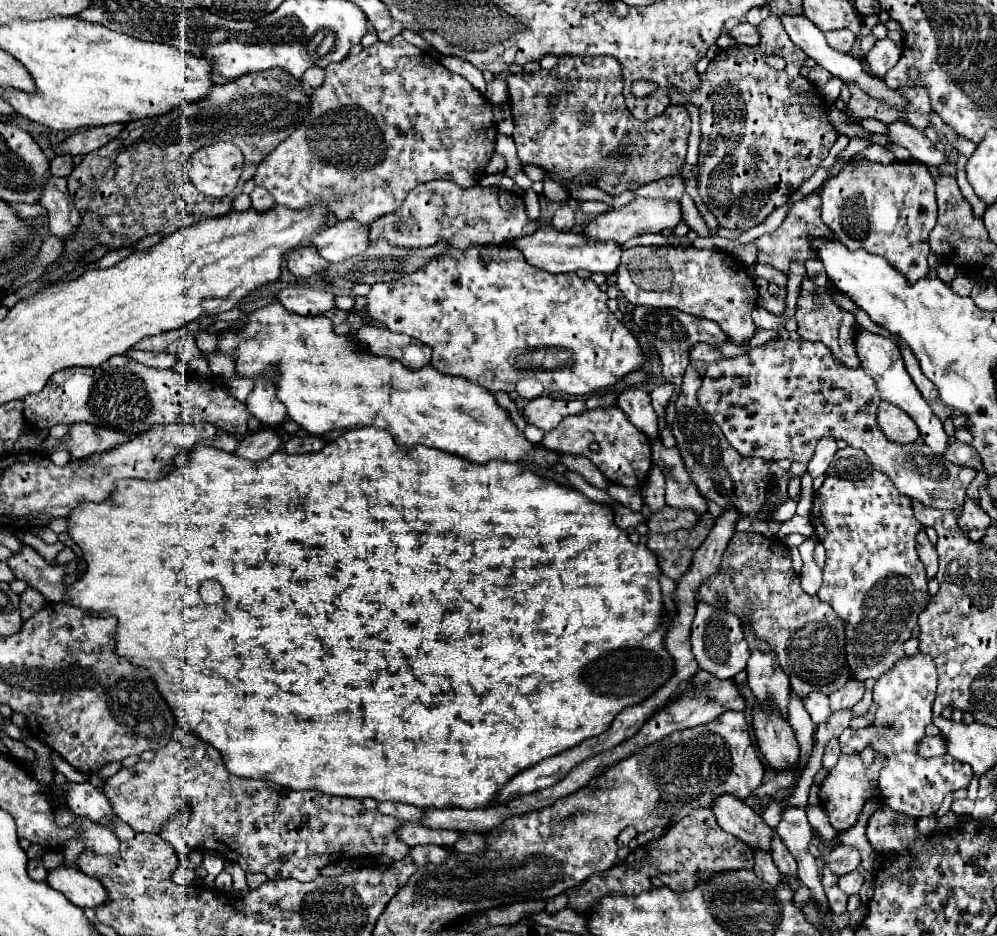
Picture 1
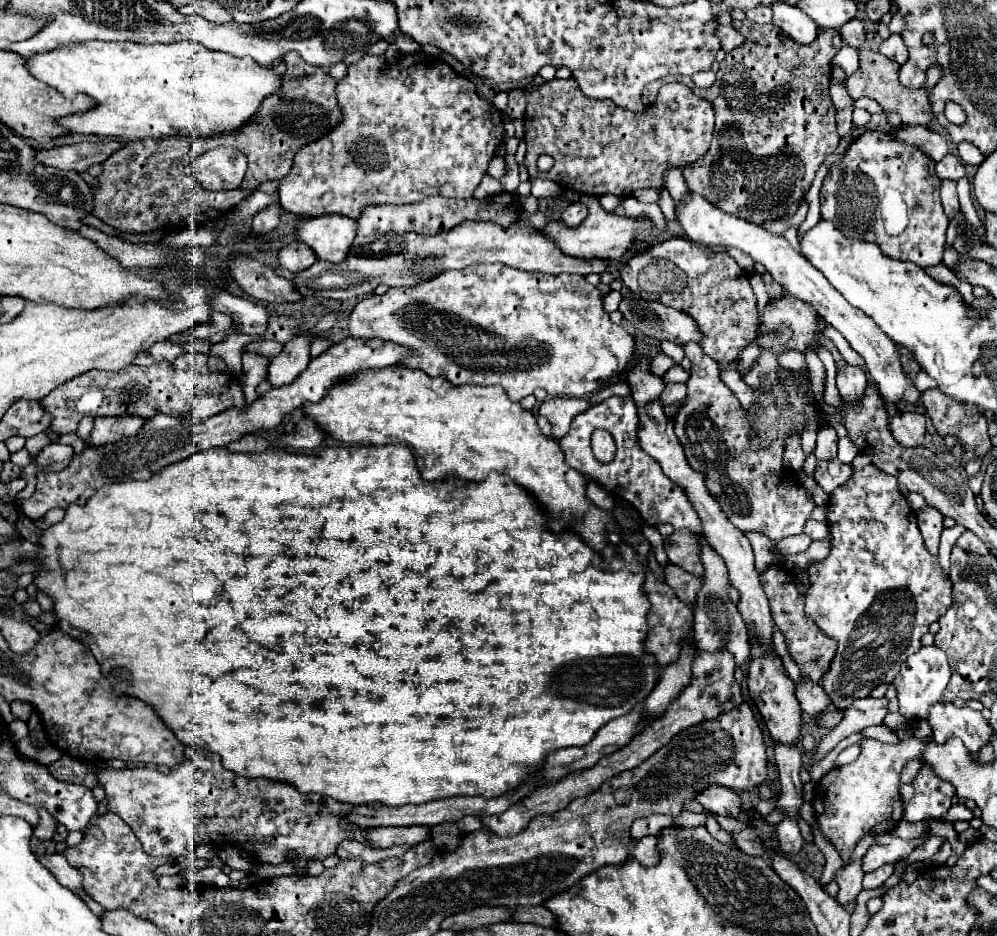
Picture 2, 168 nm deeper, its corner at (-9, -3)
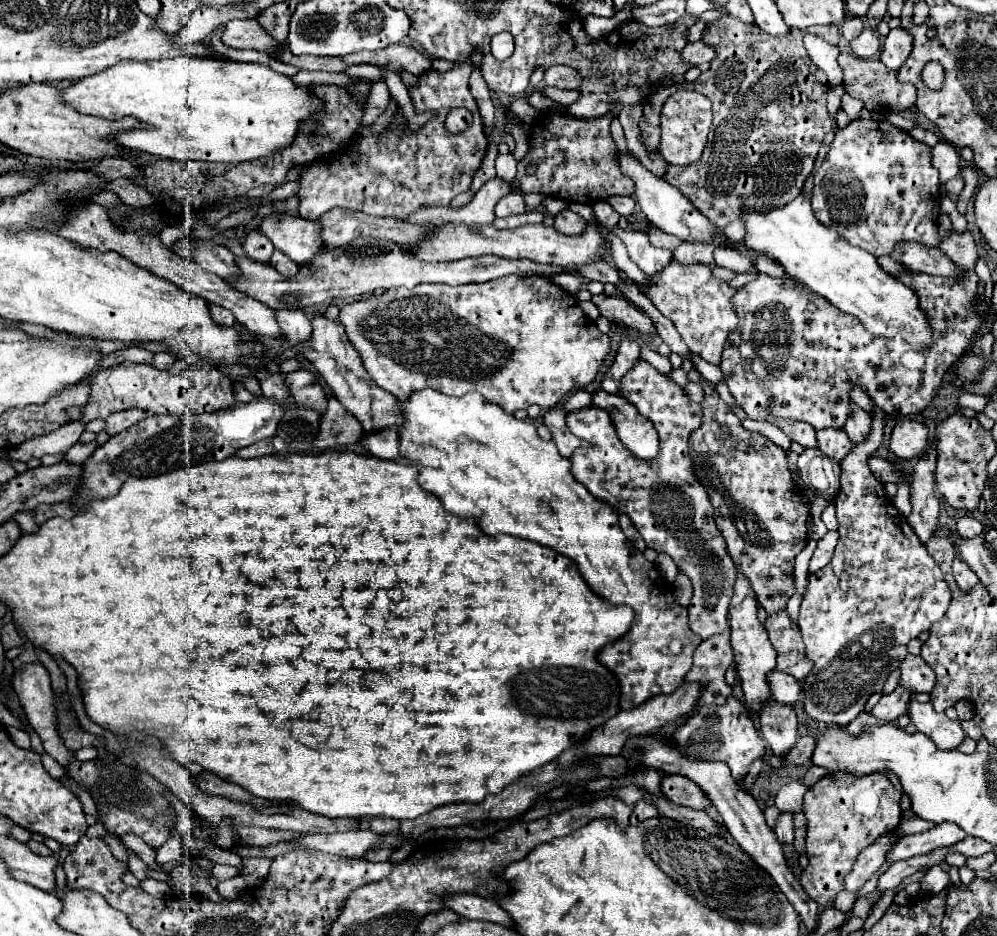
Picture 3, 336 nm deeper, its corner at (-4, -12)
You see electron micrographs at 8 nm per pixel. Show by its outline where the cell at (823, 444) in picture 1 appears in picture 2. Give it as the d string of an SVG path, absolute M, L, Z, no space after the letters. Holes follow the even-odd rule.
M820 426L818 442L816 442L816 458L818 460L834 460L836 458L836 430L832 426Z

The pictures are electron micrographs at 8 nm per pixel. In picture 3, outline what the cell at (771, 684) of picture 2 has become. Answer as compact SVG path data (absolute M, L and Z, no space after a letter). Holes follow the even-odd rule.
M737 575L735 581L735 595L729 603L729 621L731 621L731 647L735 651L737 661L737 673L743 685L745 701L751 709L761 711L761 703L771 699L769 685L767 685L767 673L775 669L775 649L771 641L767 639L765 627L757 619L757 595L753 587L749 587L749 581L745 581L745 575Z

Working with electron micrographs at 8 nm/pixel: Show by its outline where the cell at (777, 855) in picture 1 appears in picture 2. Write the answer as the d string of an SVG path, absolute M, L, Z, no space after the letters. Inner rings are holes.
M782 820L778 826L776 826L776 836L778 836L778 844L780 844L780 850L794 858L802 846L804 846L804 840L800 836L800 830L796 826L794 820Z

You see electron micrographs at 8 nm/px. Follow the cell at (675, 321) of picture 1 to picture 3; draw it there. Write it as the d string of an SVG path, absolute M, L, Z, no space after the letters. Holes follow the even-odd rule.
M601 293L601 295L593 295L591 301L597 305L599 313L603 317L607 317L611 323L615 323L619 327L625 325L625 327L637 329L641 333L655 333L653 321L625 297Z

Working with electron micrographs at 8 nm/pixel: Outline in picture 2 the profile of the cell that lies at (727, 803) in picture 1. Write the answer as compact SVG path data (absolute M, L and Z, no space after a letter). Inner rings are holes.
M710 786L704 792L700 792L696 796L696 800L706 808L712 810L718 816L730 816L730 818L738 818L742 812L742 804L740 804L740 796L734 790L726 790L722 786Z

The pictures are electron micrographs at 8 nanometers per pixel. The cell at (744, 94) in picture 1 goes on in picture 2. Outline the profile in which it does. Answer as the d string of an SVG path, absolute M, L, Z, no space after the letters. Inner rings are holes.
M734 20L734 28L746 36L746 42L726 54L726 58L720 62L720 70L716 72L716 82L714 82L710 88L696 88L696 84L694 84L692 80L688 80L686 76L666 76L666 78L660 78L658 82L652 82L650 86L644 86L644 90L642 90L642 102L644 102L646 106L654 104L654 102L656 102L656 96L658 96L658 90L660 90L664 84L670 84L670 82L680 82L680 84L688 86L688 88L690 88L694 94L698 94L700 98L706 98L706 100L714 106L714 112L716 112L716 128L714 128L712 146L710 146L710 150L708 150L698 162L694 162L694 166L688 166L688 168L682 172L682 174L684 174L684 180L686 180L686 184L690 186L690 190L694 190L696 194L704 196L704 198L710 200L714 206L718 206L718 208L736 208L736 210L738 210L738 208L744 208L744 218L746 218L748 222L764 224L764 222L768 222L768 220L778 220L778 218L786 218L786 216L788 216L790 206L792 206L794 202L802 200L802 198L806 196L806 192L810 190L810 186L812 186L812 182L814 182L814 178L816 178L816 172L818 172L818 168L824 164L826 156L832 154L832 152L836 152L836 148L838 148L838 144L840 144L840 134L838 134L838 130L836 130L836 108L834 108L834 104L832 104L832 100L830 100L830 90L828 90L828 86L830 86L830 72L832 72L830 60L832 60L832 56L838 52L838 48L844 46L844 42L842 42L838 30L824 30L824 28L820 30L818 38L816 38L812 44L806 44L806 46L794 42L786 32L778 30L778 26L774 26L774 24L764 24L764 26L760 26L760 24L754 24L754 22L750 22L750 20L742 20L742 22L740 22L740 20Z

